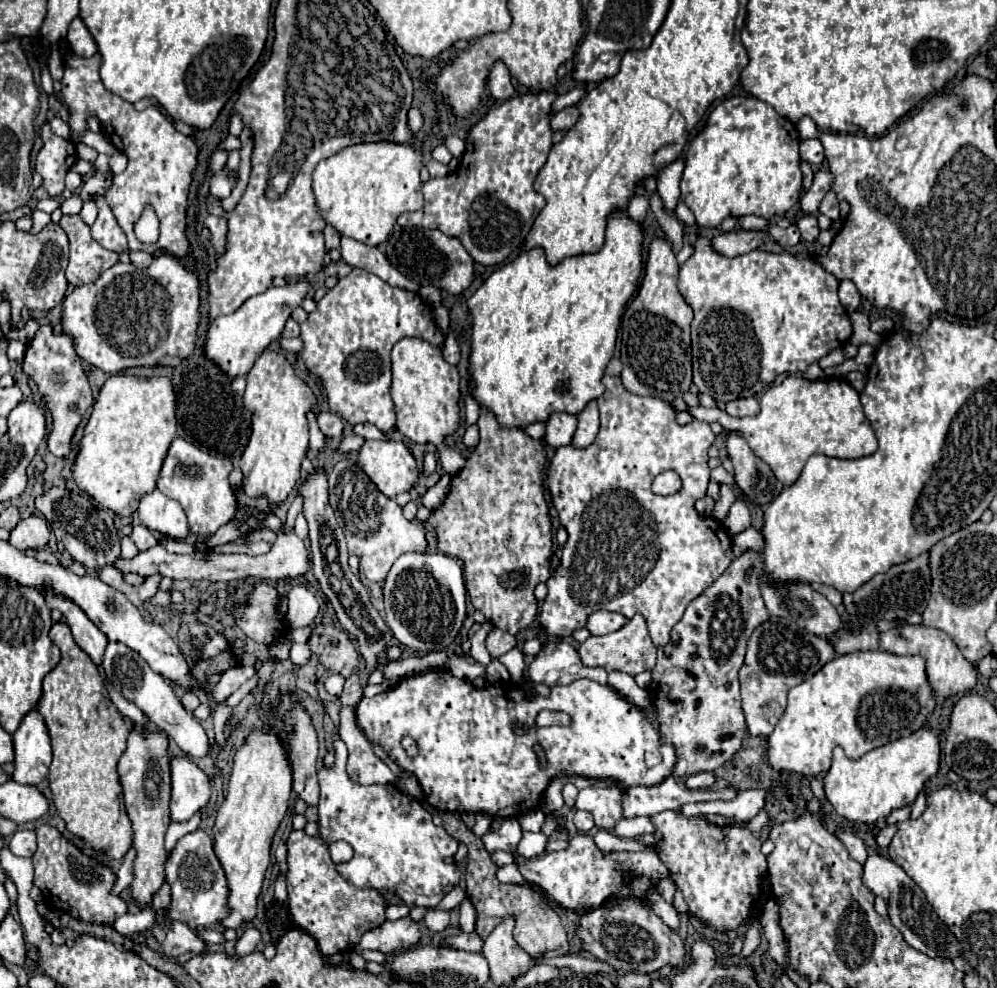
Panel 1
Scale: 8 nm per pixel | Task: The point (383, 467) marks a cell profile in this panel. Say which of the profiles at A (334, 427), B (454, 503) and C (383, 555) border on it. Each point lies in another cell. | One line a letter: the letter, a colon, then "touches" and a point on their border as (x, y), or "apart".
A: apart
B: apart
C: touches (371, 479)

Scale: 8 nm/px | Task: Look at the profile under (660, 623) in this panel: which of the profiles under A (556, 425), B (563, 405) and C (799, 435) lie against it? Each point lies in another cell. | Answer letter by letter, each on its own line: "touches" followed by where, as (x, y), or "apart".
A: touches (563, 445)
B: touches (604, 386)
C: touches (702, 420)

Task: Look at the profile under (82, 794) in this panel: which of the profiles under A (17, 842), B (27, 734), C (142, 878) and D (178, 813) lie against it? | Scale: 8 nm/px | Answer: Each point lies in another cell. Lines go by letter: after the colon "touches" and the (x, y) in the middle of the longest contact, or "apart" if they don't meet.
A: apart
B: touches (49, 739)
C: touches (121, 789)
D: apart

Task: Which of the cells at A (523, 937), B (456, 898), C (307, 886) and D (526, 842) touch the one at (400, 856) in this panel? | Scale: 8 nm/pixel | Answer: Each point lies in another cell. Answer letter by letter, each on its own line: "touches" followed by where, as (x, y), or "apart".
A: touches (450, 834)
B: touches (448, 892)
C: touches (350, 881)
D: apart

